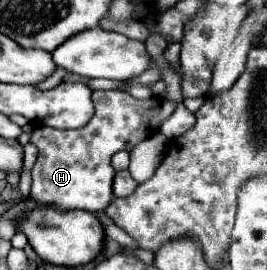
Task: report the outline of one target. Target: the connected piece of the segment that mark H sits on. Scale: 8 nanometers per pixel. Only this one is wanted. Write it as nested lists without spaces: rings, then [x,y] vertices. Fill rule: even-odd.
[[[94,90],[92,102],[96,112],[92,120],[78,130],[56,130],[50,126],[38,126],[32,130],[30,142],[38,148],[38,158],[32,168],[30,196],[36,202],[62,210],[104,210],[114,196],[112,154],[132,150],[138,142],[152,136],[154,128],[160,128],[160,124],[176,110],[176,102],[170,98],[150,96],[146,100],[136,100],[120,90]]]

